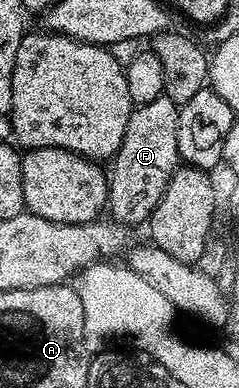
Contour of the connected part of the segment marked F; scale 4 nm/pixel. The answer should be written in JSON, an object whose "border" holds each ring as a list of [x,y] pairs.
{"border":[[[165,96],[132,109],[125,140],[121,140],[121,148],[110,163],[111,170],[109,166],[106,209],[109,214],[111,210],[114,221],[135,228],[138,222],[146,223],[153,208],[157,208],[157,200],[161,200],[169,180],[181,165],[177,152],[178,119],[179,107]]]}

